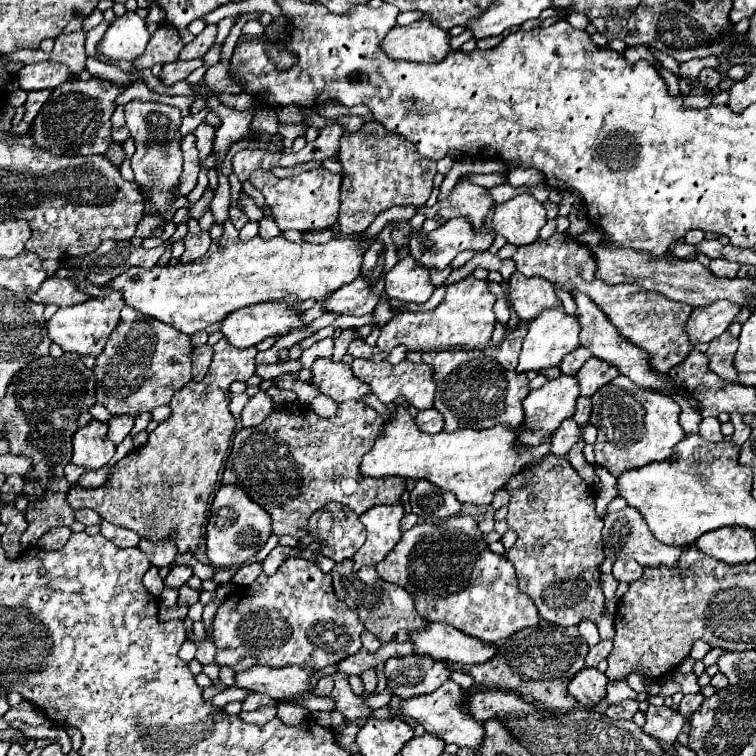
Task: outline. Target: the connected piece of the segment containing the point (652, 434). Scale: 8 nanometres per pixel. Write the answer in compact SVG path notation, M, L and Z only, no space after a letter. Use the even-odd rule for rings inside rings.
M618 375L614 381L596 391L590 401L590 423L598 429L598 439L594 443L596 463L606 467L616 479L628 469L670 459L676 443L686 435L678 423L680 405L674 399L656 391L644 391L624 375Z

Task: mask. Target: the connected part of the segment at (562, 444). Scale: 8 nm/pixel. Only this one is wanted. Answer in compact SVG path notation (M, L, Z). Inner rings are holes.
M564 419L564 423L560 423L560 427L556 429L556 435L552 435L552 453L564 457L570 451L570 447L578 441L578 437L580 437L580 429L576 421Z

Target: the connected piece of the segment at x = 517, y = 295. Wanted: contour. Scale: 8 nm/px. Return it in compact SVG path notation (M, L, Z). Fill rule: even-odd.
M514 273L508 281L508 297L522 321L532 321L540 311L560 305L552 283L544 283L540 277L524 277Z

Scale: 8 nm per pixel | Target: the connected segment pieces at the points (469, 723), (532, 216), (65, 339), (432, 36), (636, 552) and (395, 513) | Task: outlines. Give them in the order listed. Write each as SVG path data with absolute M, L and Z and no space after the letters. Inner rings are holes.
M446 681L438 691L428 693L428 695L420 695L420 697L414 697L414 699L392 697L390 707L392 707L392 715L402 713L406 717L412 717L420 725L424 725L424 729L428 733L438 735L446 743L456 743L458 747L468 747L468 749L472 749L476 753L484 743L484 727L480 723L476 723L464 711L464 699L466 699L466 693L462 691L462 687L456 685L454 681Z
M530 193L498 205L492 219L494 233L506 237L506 241L512 245L528 245L538 241L544 225L546 209Z
M72 275L74 283L78 285L80 291L84 291L86 295L90 295L90 299L82 305L74 305L74 307L66 307L66 309L58 309L48 321L46 321L46 331L48 337L58 343L64 351L74 351L78 355L100 355L102 347L106 345L112 329L118 325L120 321L120 311L124 307L124 299L120 295L120 291L114 291L108 285L94 285L86 281L86 275Z
M416 21L406 27L394 27L384 37L382 49L394 61L436 63L450 53L450 35L426 21Z
M626 507L622 511L616 513L608 513L604 517L604 529L602 529L602 539L604 539L604 551L606 557L632 557L636 559L640 565L668 565L674 567L682 547L674 547L674 545L664 545L660 543L648 529L644 517L640 515L640 511L636 511L634 507Z
M376 505L360 515L360 521L366 527L366 543L352 557L354 571L362 565L380 563L400 541L400 519L404 517L404 507L396 505Z

